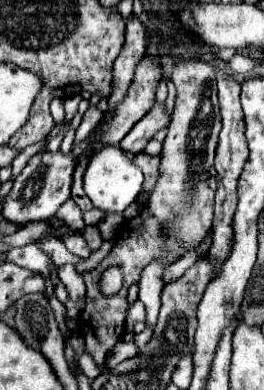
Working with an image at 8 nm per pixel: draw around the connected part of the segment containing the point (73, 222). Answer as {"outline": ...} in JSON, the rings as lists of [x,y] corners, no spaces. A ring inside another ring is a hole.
{"outline":[[[67,199],[63,203],[63,207],[59,207],[59,211],[55,213],[55,217],[61,219],[69,227],[77,227],[77,229],[83,229],[85,227],[83,217],[81,217],[81,209],[77,209],[77,205],[73,203],[73,199]]]}

